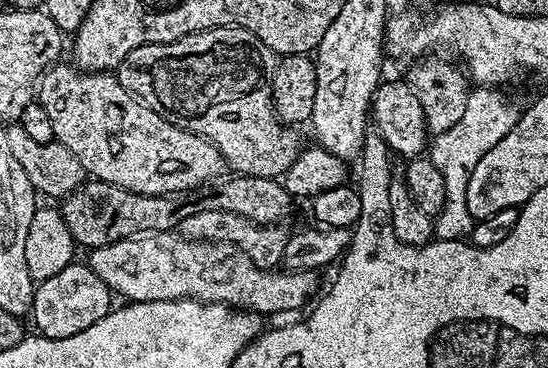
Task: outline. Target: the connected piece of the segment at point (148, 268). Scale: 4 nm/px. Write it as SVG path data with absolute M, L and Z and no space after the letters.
M178 231L138 233L135 237L126 237L117 243L90 250L89 256L91 270L111 288L112 294L119 296L120 293L127 297L123 299L128 302L184 299L212 301L218 305L246 307L256 314L264 315L263 313L291 313L294 309L301 308L307 300L310 302L320 292L320 274L314 269L287 269L283 273L278 273L280 270L275 267L261 269L252 257L245 255L240 245L228 241L189 241Z

